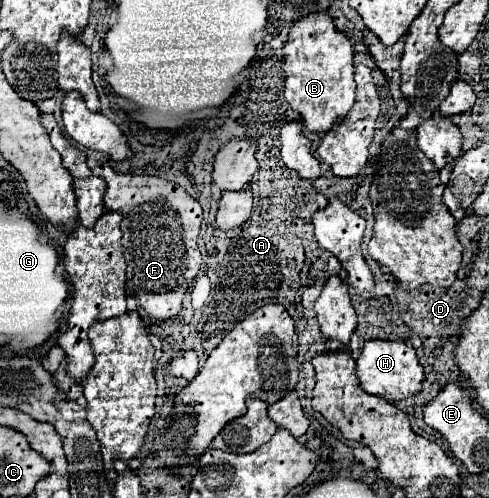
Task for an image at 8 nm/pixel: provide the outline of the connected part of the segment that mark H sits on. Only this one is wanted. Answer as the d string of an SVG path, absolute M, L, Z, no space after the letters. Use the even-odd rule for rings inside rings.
M369 340L369 342L365 342L365 348L357 360L357 378L361 382L361 388L367 394L379 396L387 402L397 402L397 400L405 400L405 398L421 392L425 372L417 360L417 354L415 354L411 342Z

